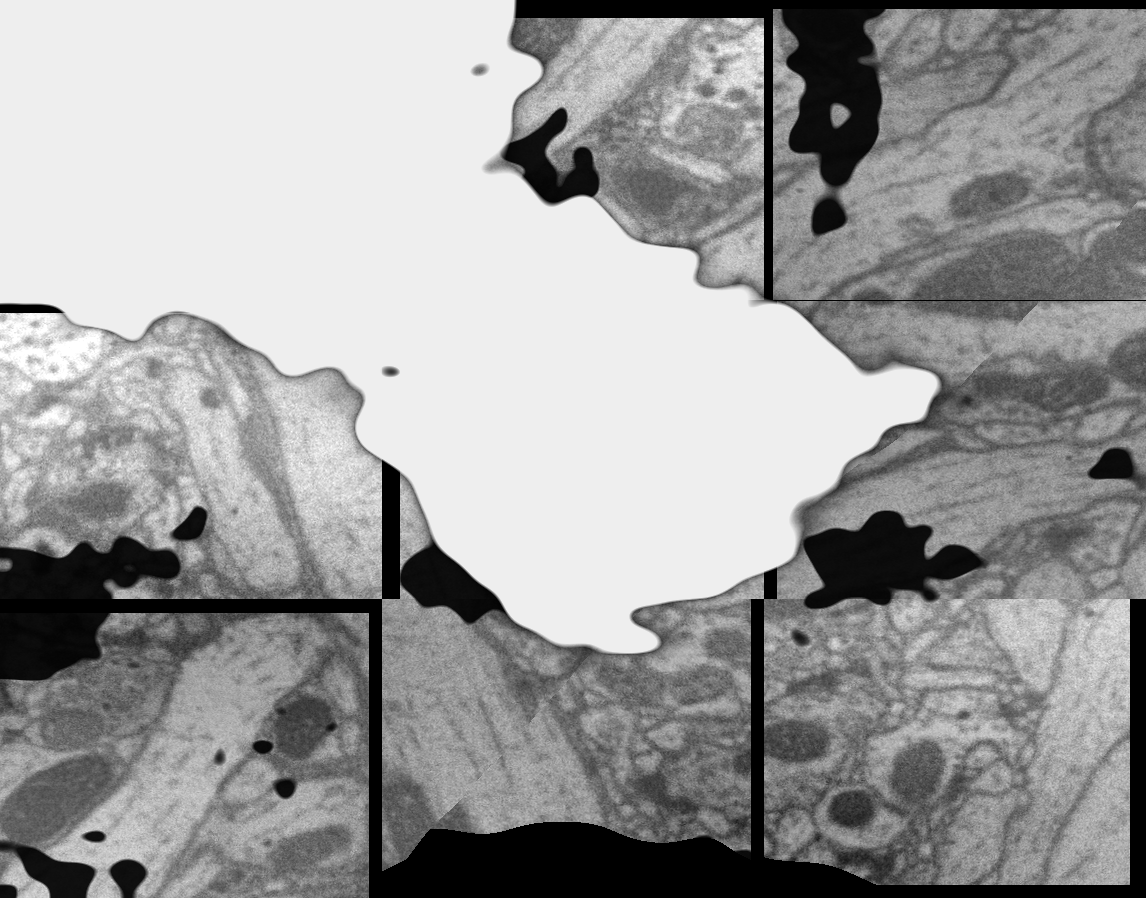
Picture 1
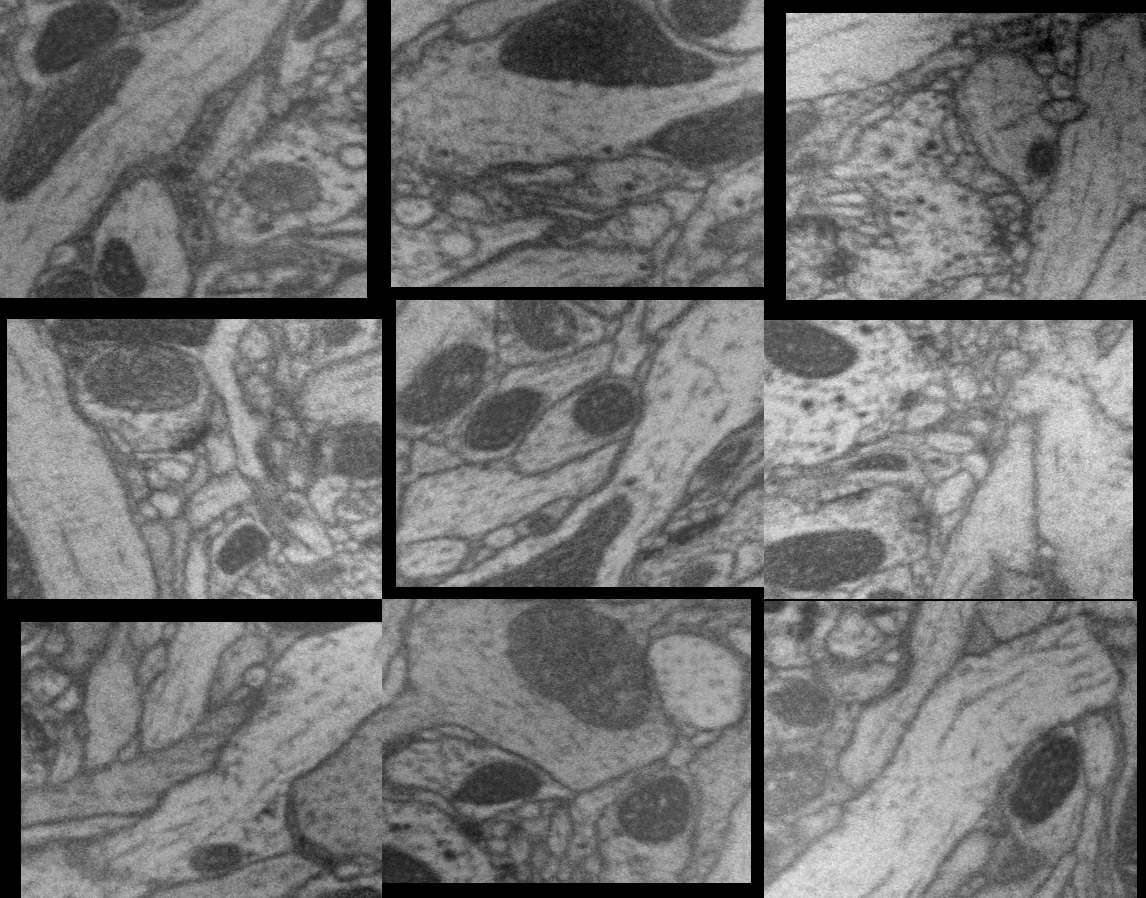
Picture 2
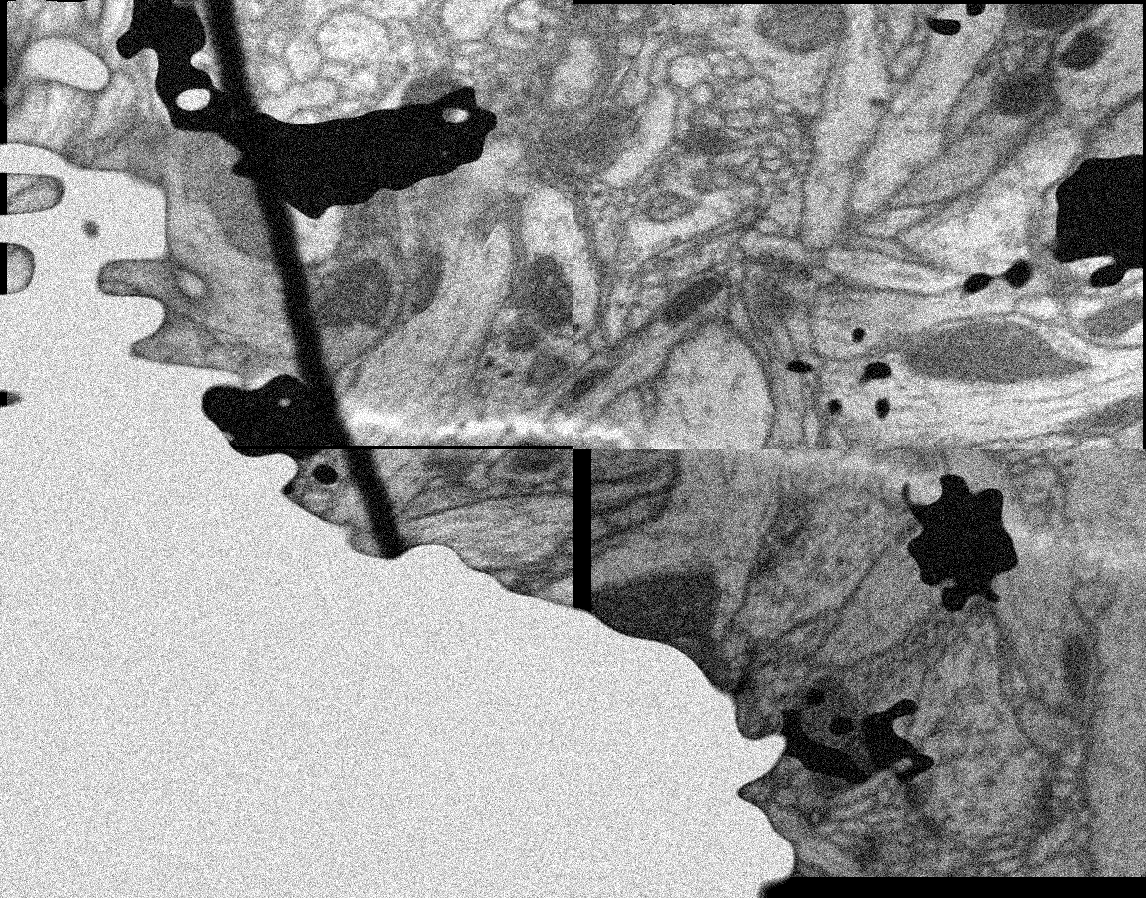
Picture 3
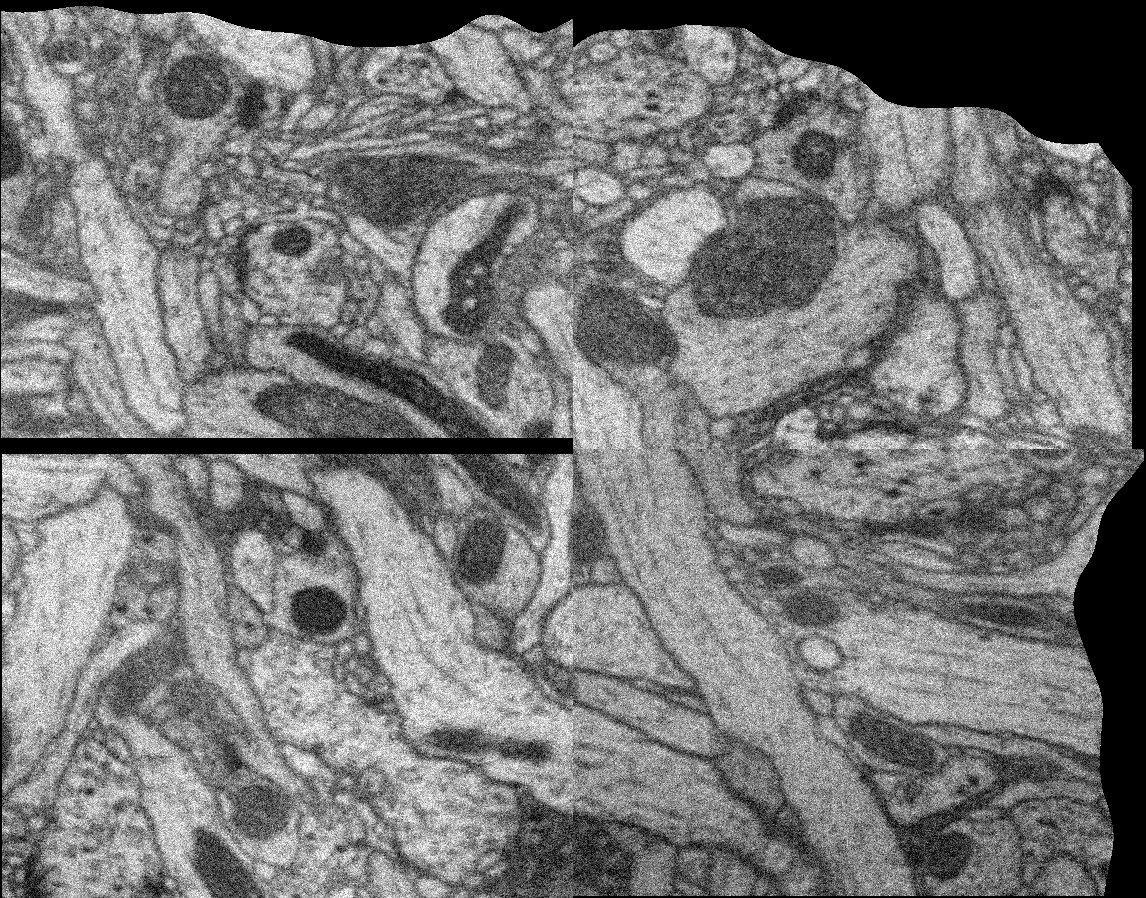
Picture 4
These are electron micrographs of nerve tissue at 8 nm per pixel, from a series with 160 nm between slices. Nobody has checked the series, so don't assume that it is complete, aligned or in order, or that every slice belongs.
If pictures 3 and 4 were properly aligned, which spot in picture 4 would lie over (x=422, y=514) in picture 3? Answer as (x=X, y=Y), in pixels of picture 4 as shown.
(x=602, y=585)

